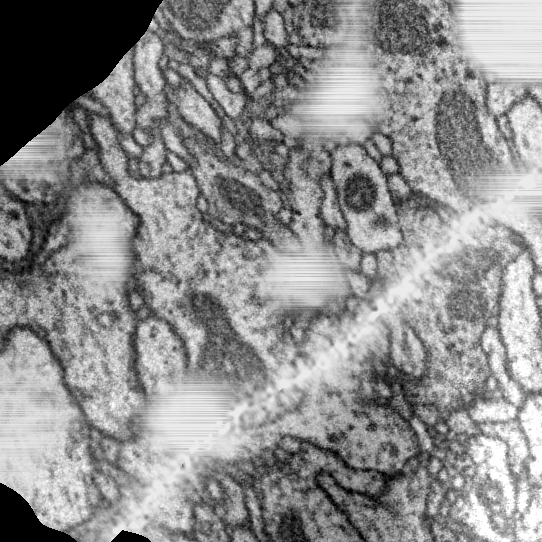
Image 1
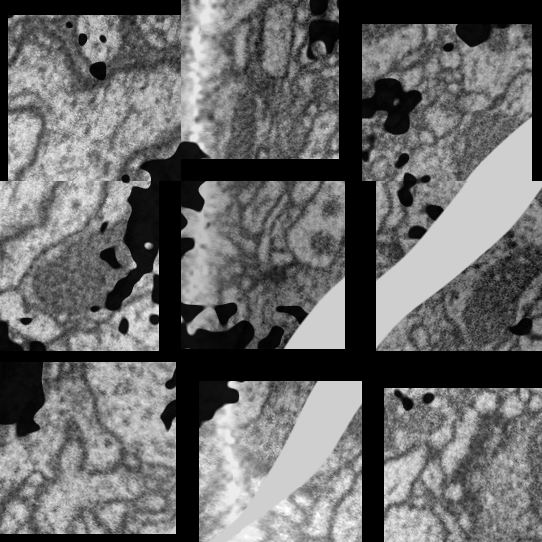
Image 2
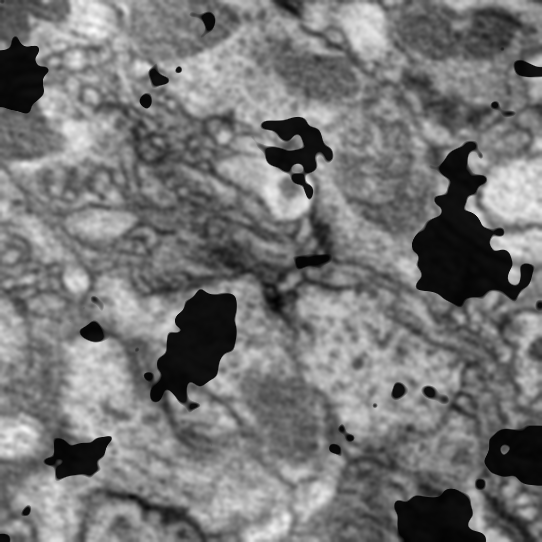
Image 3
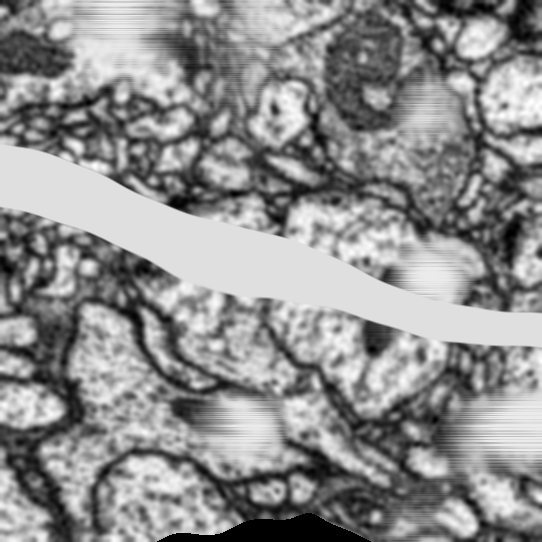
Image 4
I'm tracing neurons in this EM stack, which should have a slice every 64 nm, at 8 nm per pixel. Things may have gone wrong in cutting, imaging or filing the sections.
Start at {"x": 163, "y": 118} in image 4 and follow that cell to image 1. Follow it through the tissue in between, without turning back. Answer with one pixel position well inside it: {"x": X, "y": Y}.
{"x": 191, "y": 109}

